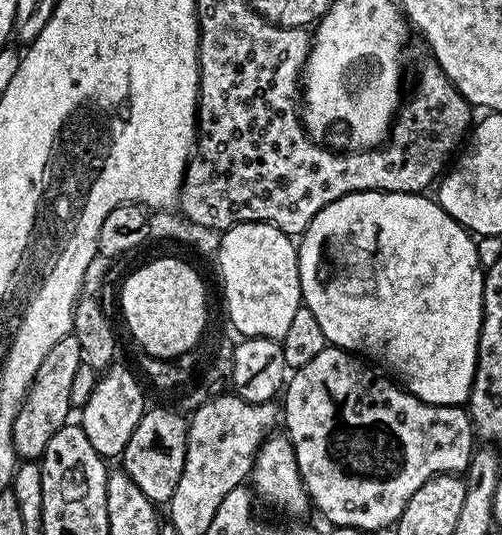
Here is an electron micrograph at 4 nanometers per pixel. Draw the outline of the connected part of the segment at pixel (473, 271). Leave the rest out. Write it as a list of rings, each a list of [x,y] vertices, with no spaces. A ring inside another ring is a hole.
[[[351,193],[318,211],[298,238],[298,275],[300,276],[300,295],[303,308],[309,309],[322,327],[328,345],[347,349],[377,366],[385,365],[387,372],[403,388],[418,399],[431,405],[463,406],[468,400],[474,375],[476,356],[480,342],[480,328],[484,318],[484,275],[485,266],[481,265],[473,234],[458,224],[440,205],[439,200],[428,198],[424,193]]]

